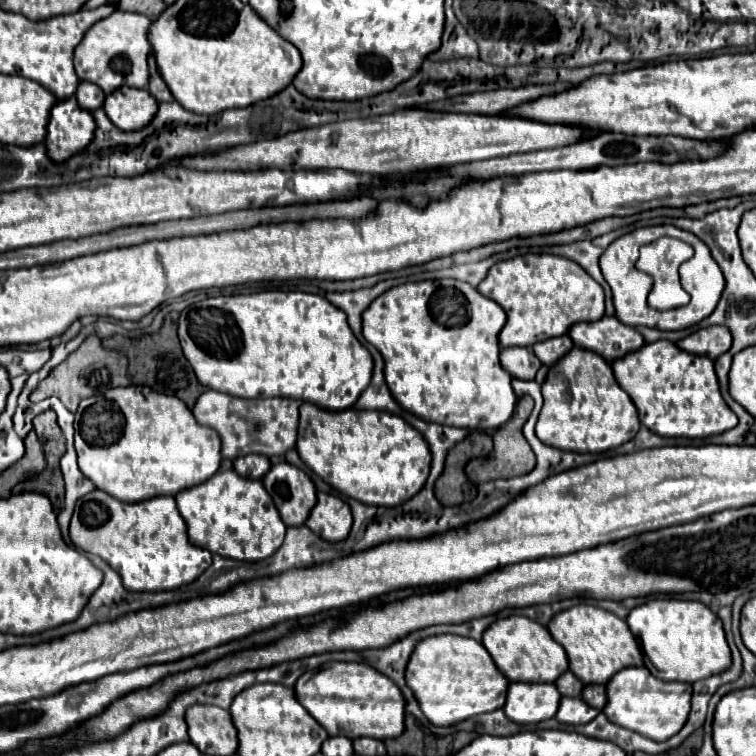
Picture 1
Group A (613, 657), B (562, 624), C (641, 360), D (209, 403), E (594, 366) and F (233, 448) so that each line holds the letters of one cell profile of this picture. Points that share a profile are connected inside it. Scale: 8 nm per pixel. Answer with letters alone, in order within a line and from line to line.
A B
C
D F
E

